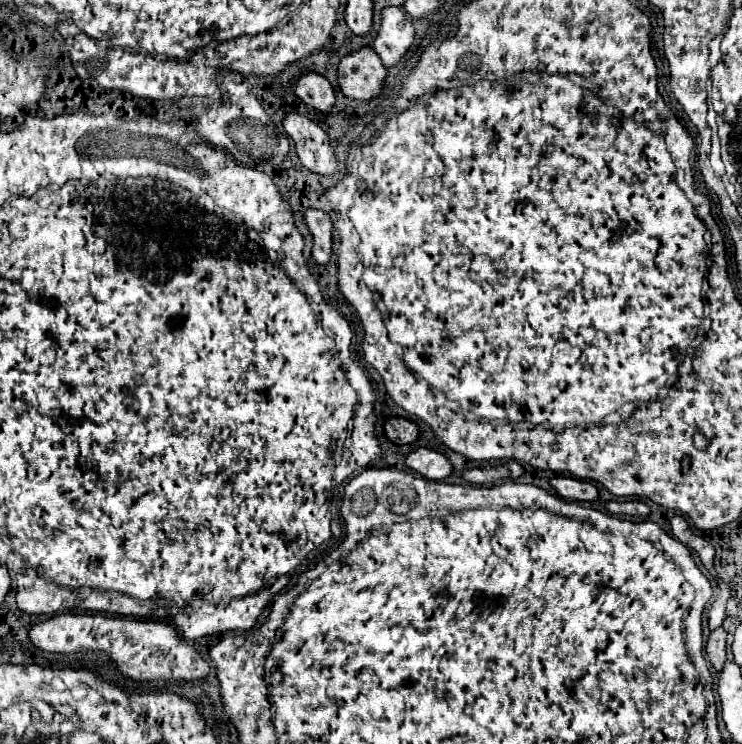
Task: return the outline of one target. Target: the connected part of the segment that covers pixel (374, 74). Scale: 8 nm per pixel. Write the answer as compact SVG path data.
M360 47L342 57L338 65L338 85L344 95L354 99L372 99L380 95L386 67L372 47Z

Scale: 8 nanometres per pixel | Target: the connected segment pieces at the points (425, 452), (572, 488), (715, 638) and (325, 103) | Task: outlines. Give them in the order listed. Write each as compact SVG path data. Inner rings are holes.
M418 447L418 449L410 451L406 457L406 465L412 471L420 473L422 477L434 479L434 481L440 481L452 473L450 461L444 455L432 451L432 449L426 449L426 447Z
M556 475L550 479L552 487L558 491L558 495L576 499L576 501L594 501L598 491L590 481L580 481L576 477L566 477L566 475Z
M724 627L714 629L710 633L708 643L706 643L706 655L708 655L710 663L712 663L712 667L716 671L720 671L724 661L726 661L726 631L724 631Z
M306 71L296 81L296 95L310 107L328 113L334 105L334 89L330 81L314 71Z

